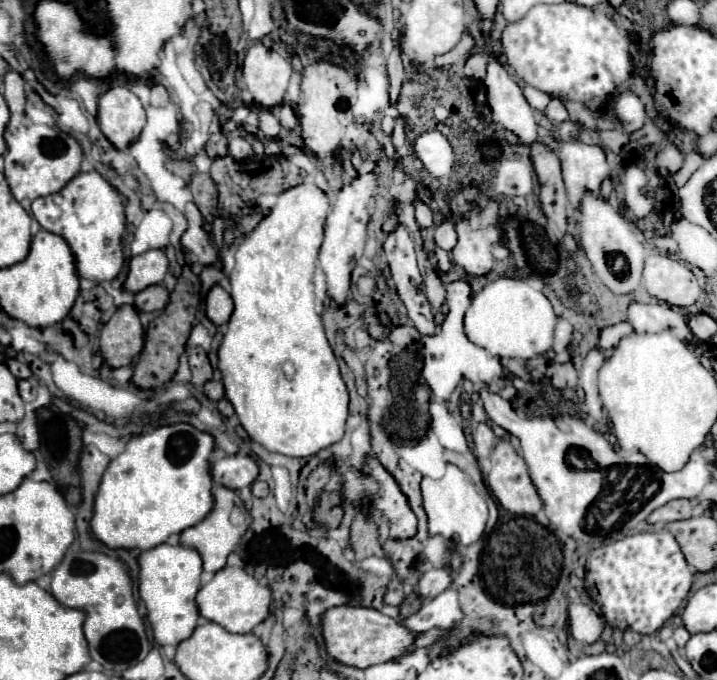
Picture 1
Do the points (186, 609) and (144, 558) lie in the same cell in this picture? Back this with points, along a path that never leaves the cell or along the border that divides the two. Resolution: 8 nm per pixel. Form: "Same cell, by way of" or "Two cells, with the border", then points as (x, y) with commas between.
Same cell, by way of (166, 599)

